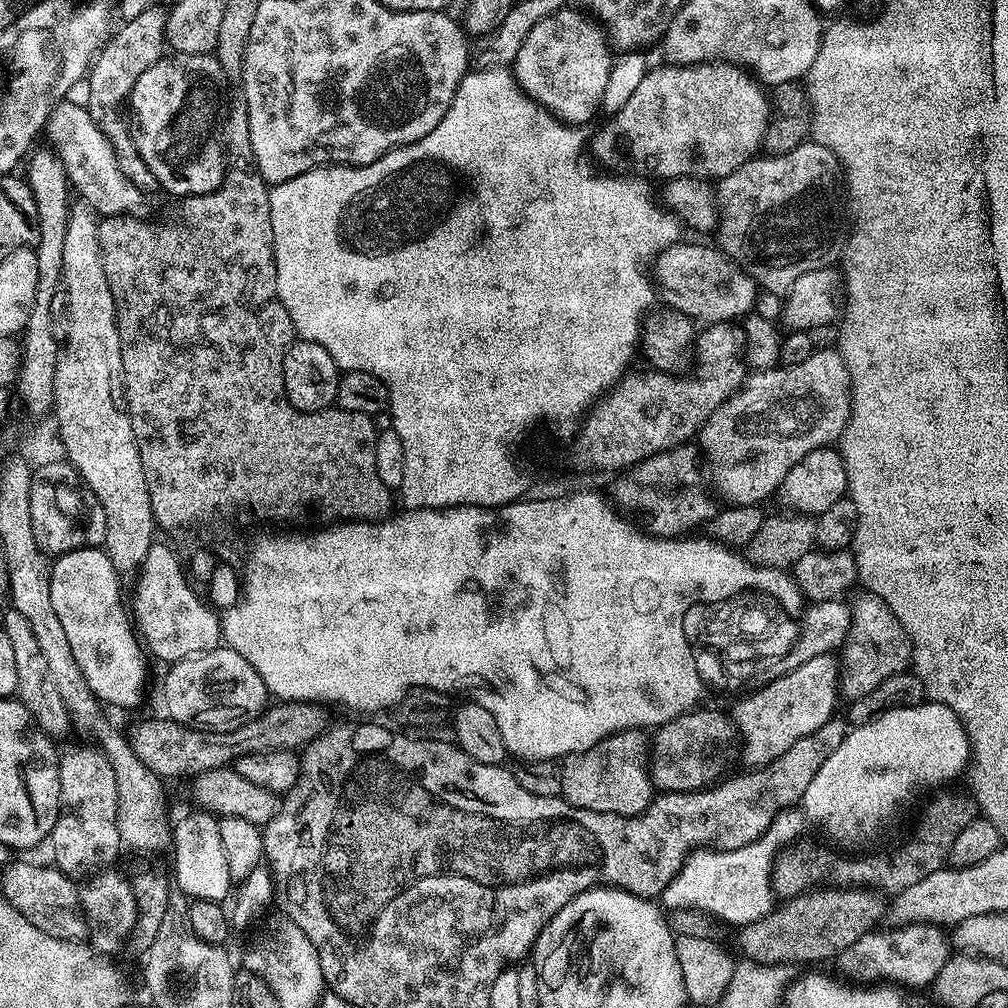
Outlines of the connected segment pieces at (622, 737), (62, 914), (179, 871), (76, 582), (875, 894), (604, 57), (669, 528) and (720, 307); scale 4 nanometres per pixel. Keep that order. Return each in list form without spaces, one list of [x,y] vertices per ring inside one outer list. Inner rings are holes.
[[[624,728],[605,736],[590,750],[573,752],[562,764],[562,796],[569,804],[591,812],[613,812],[615,816],[636,816],[654,799],[650,775],[650,748],[645,733]]]
[[[9,863],[3,871],[4,884],[2,891],[6,898],[19,912],[42,934],[50,934],[50,938],[59,940],[83,941],[88,934],[88,923],[80,905],[80,888],[71,876],[64,875],[59,868],[44,864]]]
[[[195,811],[186,813],[177,824],[175,821],[170,832],[170,849],[176,855],[175,887],[179,891],[181,888],[189,901],[227,901],[234,888],[234,878],[230,874],[230,866],[226,866],[226,853],[222,851],[220,821],[211,812]]]
[[[100,546],[64,552],[51,561],[48,581],[52,609],[54,614],[58,614],[58,622],[62,622],[62,630],[66,630],[66,642],[70,642],[70,651],[74,653],[74,662],[78,662],[78,670],[82,670],[82,678],[86,678],[86,686],[90,686],[96,699],[105,705],[113,704],[116,708],[132,705],[144,686],[144,662],[140,654],[142,646],[134,631],[129,609],[127,612],[120,601],[122,582],[107,552]]]
[[[813,886],[806,892],[800,892],[797,896],[789,896],[783,902],[777,903],[772,911],[767,912],[762,918],[758,918],[754,922],[743,925],[739,929],[740,932],[736,936],[736,944],[740,947],[740,952],[745,961],[753,964],[770,964],[773,966],[789,966],[788,964],[808,964],[804,966],[816,966],[819,960],[835,961],[842,954],[842,950],[846,950],[846,946],[851,946],[853,942],[858,942],[858,938],[862,938],[862,934],[877,931],[881,927],[880,919],[886,916],[886,900],[879,891],[871,888],[862,888],[859,886]]]
[[[565,6],[542,18],[542,22],[526,34],[526,42],[522,42],[522,50],[518,50],[514,75],[520,89],[556,119],[584,126],[595,112],[601,111],[602,94],[613,59],[613,49],[599,19],[579,8]]]
[[[689,442],[638,462],[615,477],[615,503],[654,536],[683,538],[695,533],[700,527],[710,525],[718,511],[717,497],[712,497],[704,489],[704,480],[700,477],[700,460],[702,464],[697,445]]]
[[[672,244],[656,258],[654,280],[664,302],[704,317],[708,325],[739,321],[753,311],[758,295],[756,281],[728,259],[719,247],[707,248],[704,244]]]

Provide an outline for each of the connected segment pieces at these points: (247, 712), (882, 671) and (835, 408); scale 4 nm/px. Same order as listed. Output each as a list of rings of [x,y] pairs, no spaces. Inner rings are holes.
[[[221,646],[188,660],[177,660],[169,668],[164,676],[164,708],[167,719],[178,724],[224,732],[259,716],[269,703],[270,693],[258,670],[233,648]]]
[[[864,594],[857,604],[851,605],[852,621],[850,634],[842,649],[842,667],[840,670],[840,690],[845,701],[851,702],[878,690],[886,678],[905,671],[912,659],[912,644],[906,630],[894,618],[894,614],[878,597]]]
[[[824,348],[821,352],[816,350],[809,351],[808,356],[804,360],[799,360],[796,364],[787,366],[777,366],[775,368],[765,368],[756,370],[745,379],[744,385],[739,388],[730,399],[724,400],[722,406],[718,406],[718,410],[714,410],[714,414],[710,414],[710,418],[704,423],[703,428],[698,433],[698,444],[702,449],[703,455],[712,463],[712,472],[716,475],[716,484],[720,487],[719,495],[728,499],[729,505],[753,504],[759,505],[762,500],[766,499],[772,491],[779,489],[784,483],[786,474],[790,474],[790,470],[794,466],[798,466],[798,462],[802,462],[802,458],[806,458],[806,454],[810,454],[819,448],[827,448],[835,445],[840,439],[840,435],[844,433],[844,428],[848,424],[848,419],[852,414],[852,380],[848,376],[848,371],[844,365],[844,360],[840,356],[839,351]]]

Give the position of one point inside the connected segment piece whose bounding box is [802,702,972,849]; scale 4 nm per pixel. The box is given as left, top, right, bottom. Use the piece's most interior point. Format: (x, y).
(903, 752)

